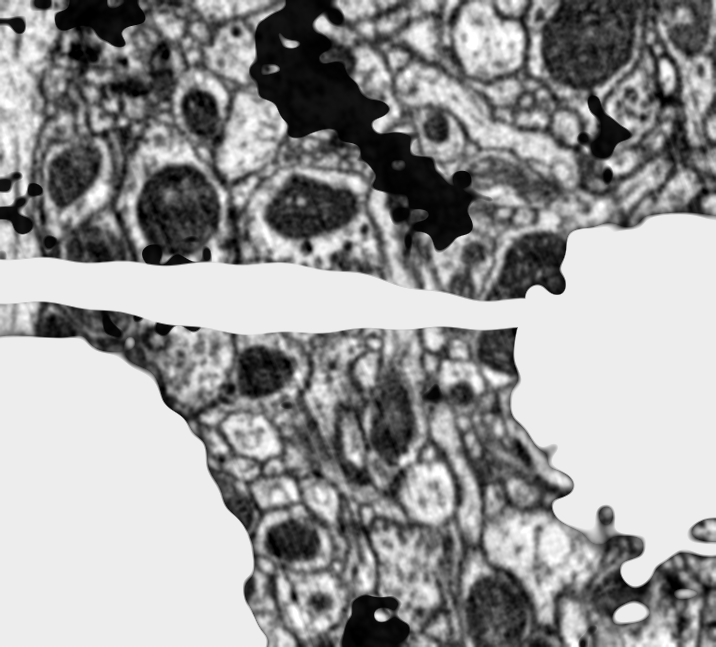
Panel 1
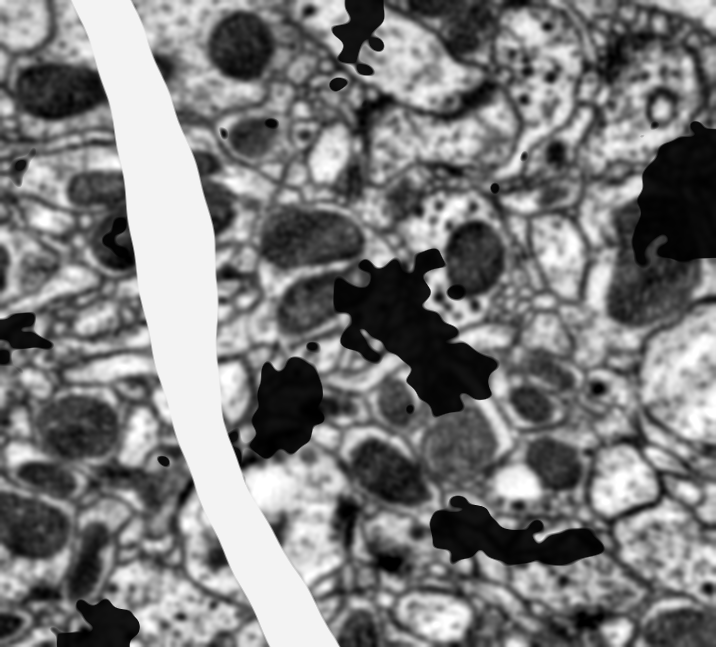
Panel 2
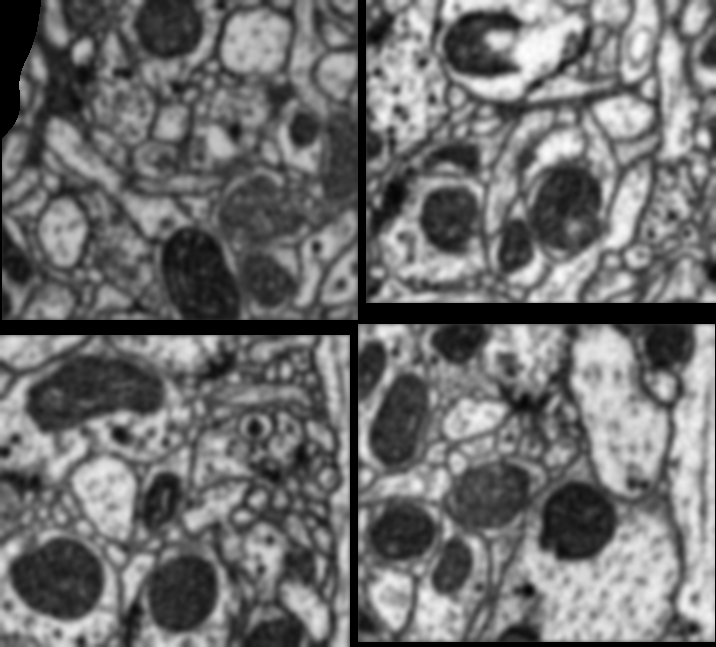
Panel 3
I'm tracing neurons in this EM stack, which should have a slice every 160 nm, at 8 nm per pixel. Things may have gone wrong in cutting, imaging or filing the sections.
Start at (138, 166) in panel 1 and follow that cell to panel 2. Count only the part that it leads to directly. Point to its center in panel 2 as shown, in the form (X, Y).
(486, 136)

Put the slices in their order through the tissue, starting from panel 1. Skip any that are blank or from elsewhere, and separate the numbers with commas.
1, 3, 2

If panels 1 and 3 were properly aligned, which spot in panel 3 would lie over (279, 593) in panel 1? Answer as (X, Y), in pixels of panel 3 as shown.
(408, 585)

